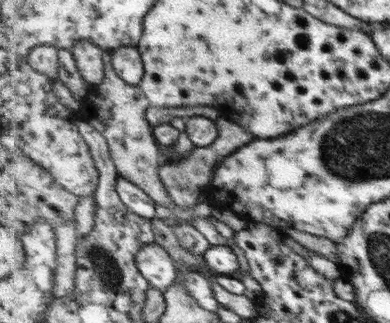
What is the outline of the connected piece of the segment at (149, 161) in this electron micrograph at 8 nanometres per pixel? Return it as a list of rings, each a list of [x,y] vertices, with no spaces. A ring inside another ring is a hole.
[[[111,51],[106,52],[104,60],[106,61],[106,74],[97,88],[101,100],[93,101],[93,105],[97,109],[103,109],[105,117],[89,119],[89,123],[93,123],[107,138],[119,176],[140,186],[157,205],[175,208],[178,205],[171,200],[165,184],[159,178],[159,166],[162,163],[163,153],[161,153],[161,145],[154,136],[154,128],[146,118],[146,111],[150,108],[151,101],[143,89],[127,83],[117,75],[112,64]]]

